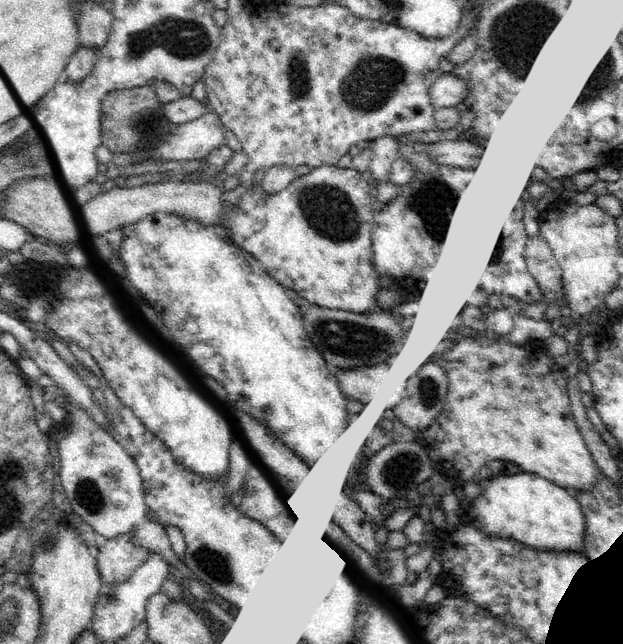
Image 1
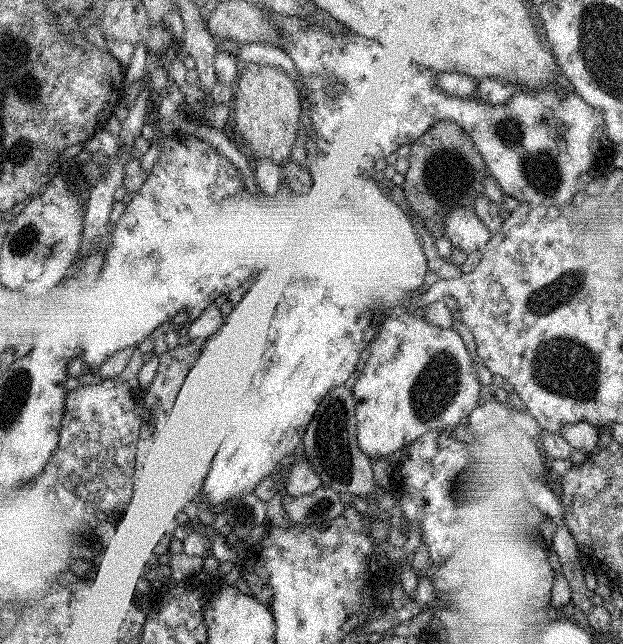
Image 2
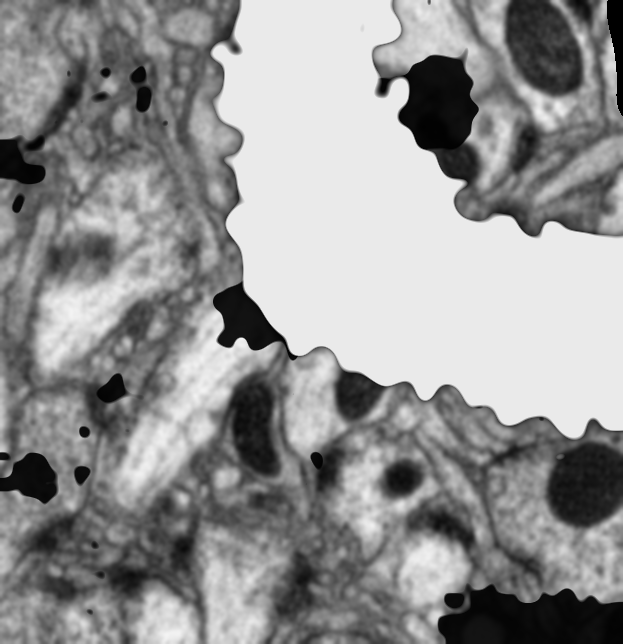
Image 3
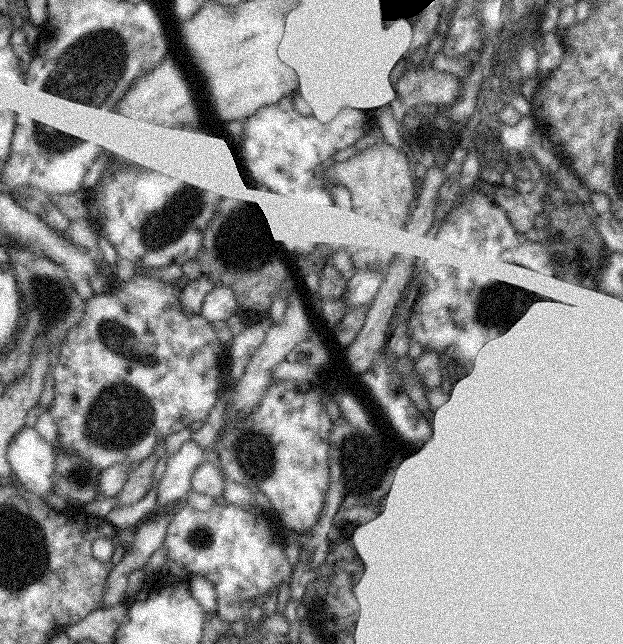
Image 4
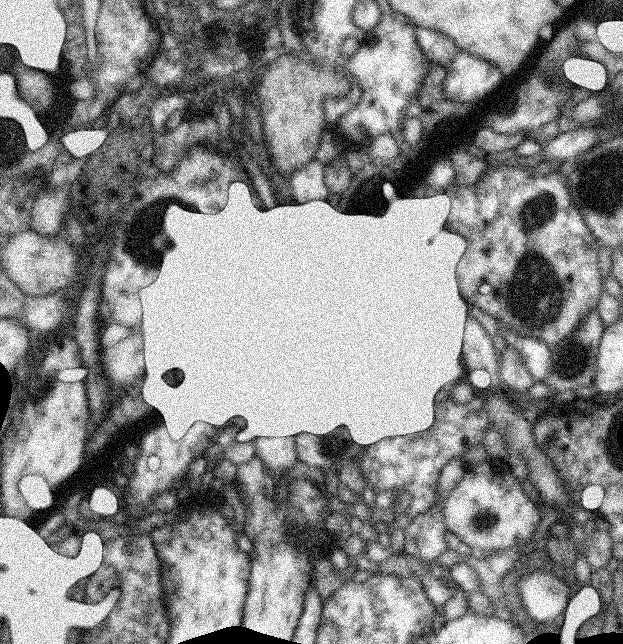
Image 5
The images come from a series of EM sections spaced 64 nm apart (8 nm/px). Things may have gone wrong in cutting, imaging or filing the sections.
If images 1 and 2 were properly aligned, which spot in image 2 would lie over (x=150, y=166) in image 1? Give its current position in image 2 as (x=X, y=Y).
(x=416, y=198)

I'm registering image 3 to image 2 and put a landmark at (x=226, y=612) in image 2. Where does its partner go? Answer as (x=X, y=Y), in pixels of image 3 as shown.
(x=155, y=605)

